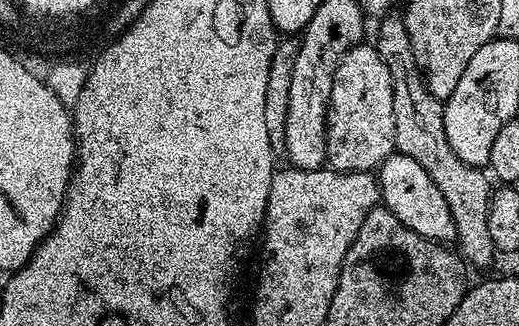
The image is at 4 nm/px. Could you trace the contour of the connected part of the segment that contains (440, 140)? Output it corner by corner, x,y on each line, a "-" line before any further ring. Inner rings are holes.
401,19
389,20
385,21
386,29
382,37
376,40
376,47
394,80
394,143
397,151
411,156
426,168
431,182
447,200
455,224
456,245
462,251
461,259
466,259
470,264
486,264
496,256
486,221
492,195
491,177
481,167
463,162
452,150
444,130
443,101
437,100
426,89
426,81
415,59
405,23

